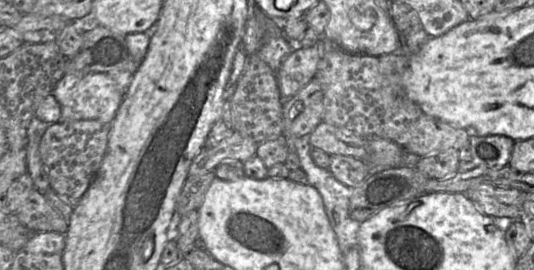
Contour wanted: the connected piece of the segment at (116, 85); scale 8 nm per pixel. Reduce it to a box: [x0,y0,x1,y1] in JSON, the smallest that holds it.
[51,32,151,124]

